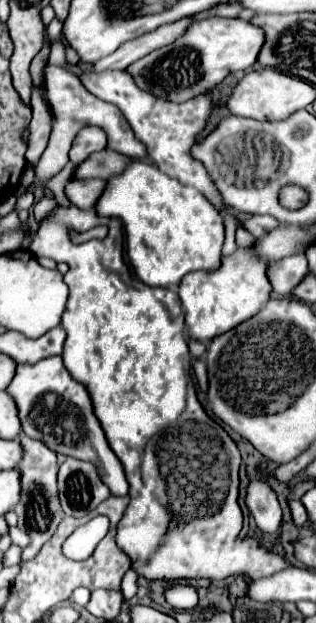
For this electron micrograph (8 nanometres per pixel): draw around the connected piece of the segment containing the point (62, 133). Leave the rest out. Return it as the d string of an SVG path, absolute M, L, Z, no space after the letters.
M47 64L45 66L45 90L47 90L47 98L49 98L49 104L53 108L55 120L53 120L53 132L51 132L49 144L47 144L47 148L45 148L39 164L35 166L39 182L45 182L47 178L51 178L53 174L57 174L69 162L67 152L71 148L71 140L87 124L95 124L95 126L101 126L101 128L107 130L107 138L109 138L107 146L111 150L119 150L121 154L131 156L131 158L139 158L139 160L147 158L145 146L133 136L133 130L127 124L125 116L113 104L107 104L107 102L95 98L93 94L89 94L75 74L69 72L69 70L65 70L63 66Z

